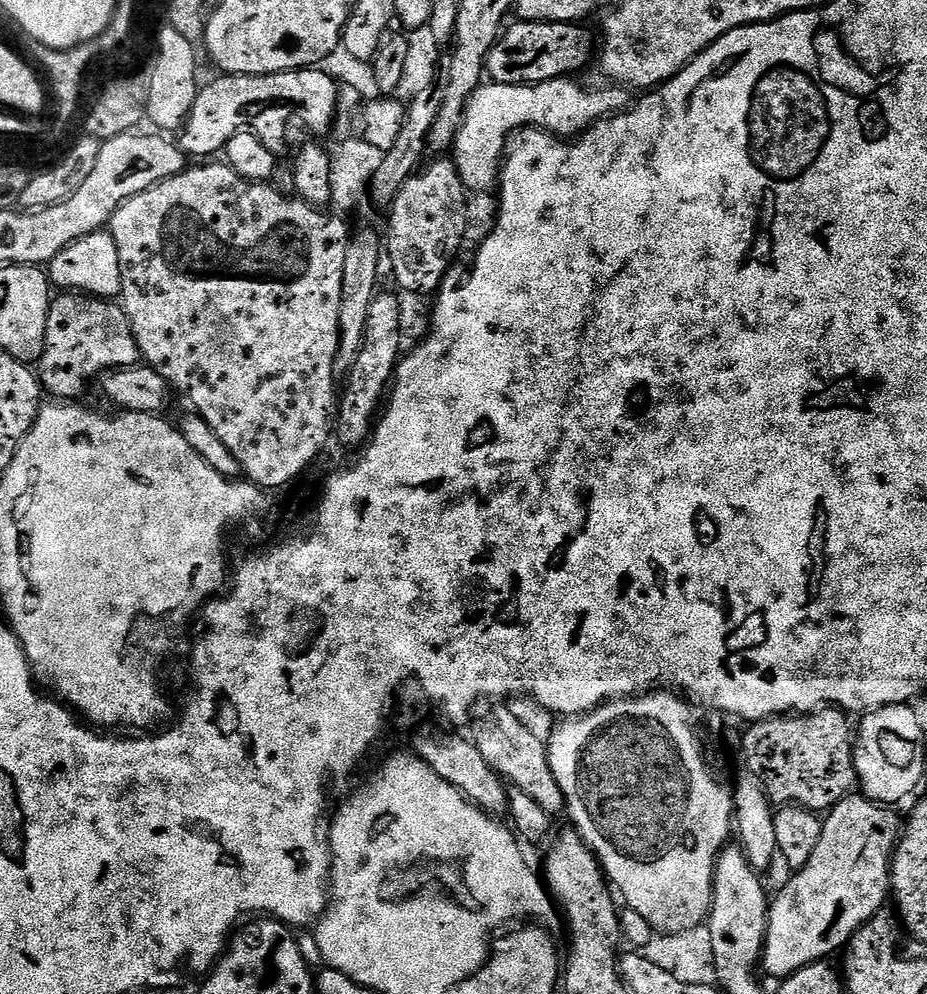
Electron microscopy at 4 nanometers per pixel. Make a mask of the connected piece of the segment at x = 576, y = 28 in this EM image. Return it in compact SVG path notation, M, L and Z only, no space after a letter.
M515 21L504 30L491 54L488 55L486 72L493 83L504 85L530 85L541 84L544 81L563 79L577 75L576 72L584 69L593 61L592 38L577 23L552 23L552 22L528 22Z

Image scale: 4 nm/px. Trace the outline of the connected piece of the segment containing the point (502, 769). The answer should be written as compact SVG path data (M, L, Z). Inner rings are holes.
M488 712L485 716L477 715L471 725L471 739L476 748L490 762L490 766L511 786L518 787L522 792L534 798L542 810L549 814L563 813L566 805L564 795L550 770L548 745L539 740L518 717L512 712Z

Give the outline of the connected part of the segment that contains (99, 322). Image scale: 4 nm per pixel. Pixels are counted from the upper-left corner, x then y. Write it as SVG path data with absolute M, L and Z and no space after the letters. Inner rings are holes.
M60 294L53 299L44 357L38 361L38 379L47 395L60 402L79 401L88 388L88 376L131 368L140 359L132 324L119 303L87 294Z

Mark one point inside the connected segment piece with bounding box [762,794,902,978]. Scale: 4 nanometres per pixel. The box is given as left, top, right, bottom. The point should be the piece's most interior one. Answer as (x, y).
(844, 885)

